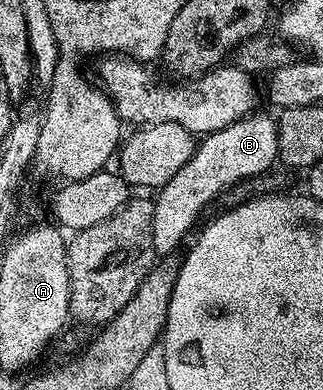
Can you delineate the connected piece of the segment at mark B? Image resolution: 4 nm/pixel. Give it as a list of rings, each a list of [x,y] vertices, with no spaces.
[[[251,113],[237,119],[232,125],[205,136],[195,146],[188,165],[172,177],[163,187],[157,188],[152,213],[152,245],[155,256],[170,257],[174,250],[187,242],[186,234],[199,226],[198,218],[214,198],[225,196],[236,183],[243,183],[271,170],[278,157],[278,125],[273,118]]]

